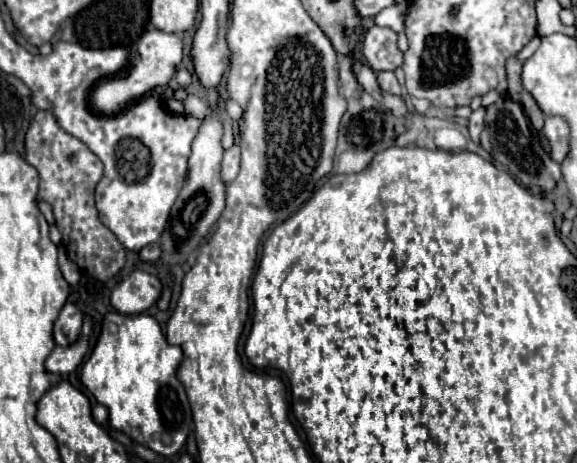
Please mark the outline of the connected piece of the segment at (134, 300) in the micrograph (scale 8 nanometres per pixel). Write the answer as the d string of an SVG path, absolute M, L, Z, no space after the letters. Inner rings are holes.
M134 270L110 292L110 304L122 314L140 314L148 310L160 296L162 284L156 276Z

